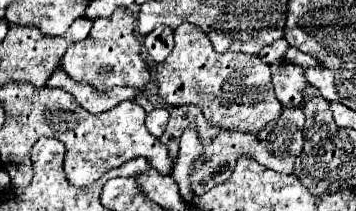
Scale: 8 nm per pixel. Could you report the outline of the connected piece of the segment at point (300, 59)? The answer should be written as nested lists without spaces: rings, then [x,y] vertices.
[[[288,47],[288,53],[286,53],[286,61],[294,63],[294,65],[300,65],[300,67],[320,67],[320,69],[322,69],[320,61],[312,59],[312,55],[308,55],[308,53],[302,53],[302,51],[294,49],[294,47]]]

